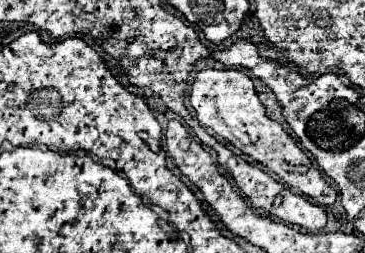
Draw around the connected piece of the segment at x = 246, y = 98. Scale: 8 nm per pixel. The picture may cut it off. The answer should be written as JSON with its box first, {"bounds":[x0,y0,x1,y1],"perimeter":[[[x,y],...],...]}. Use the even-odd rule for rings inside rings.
{"bounds":[191,68,337,206],"perimeter":[[[207,68],[197,74],[191,90],[191,104],[195,108],[195,116],[201,126],[213,130],[225,142],[239,148],[243,154],[251,156],[255,162],[261,162],[271,172],[275,172],[287,186],[303,192],[313,198],[321,206],[331,206],[337,198],[337,192],[331,184],[327,184],[321,172],[315,166],[309,166],[307,172],[301,172],[301,162],[287,162],[287,150],[299,148],[295,140],[285,132],[285,128],[267,118],[265,106],[259,102],[257,92],[253,88],[251,78],[241,70],[215,70]],[[289,164],[289,166],[287,166]]]}

